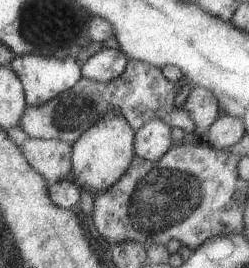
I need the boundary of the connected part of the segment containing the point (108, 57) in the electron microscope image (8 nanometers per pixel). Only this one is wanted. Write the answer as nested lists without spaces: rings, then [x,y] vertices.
[[[103,48],[81,64],[81,77],[108,83],[118,77],[128,63],[127,55],[118,48]]]

